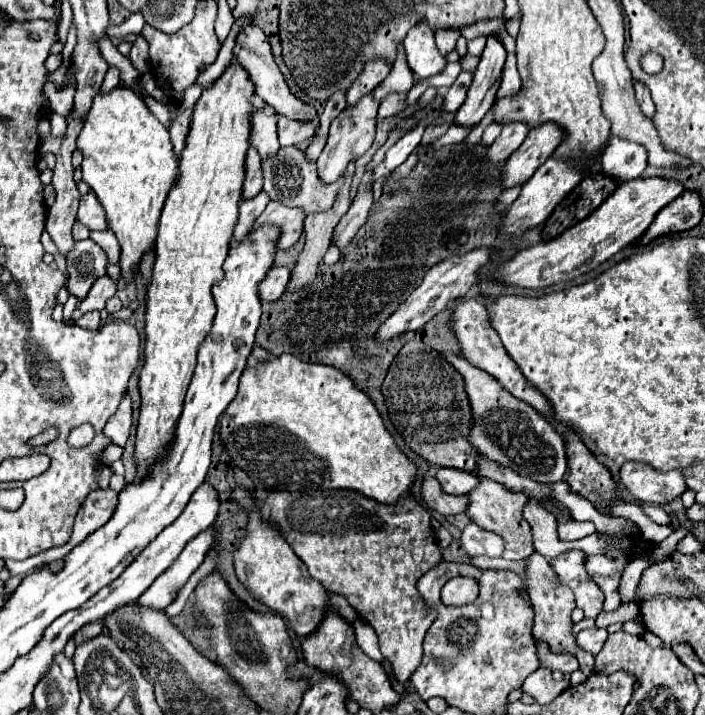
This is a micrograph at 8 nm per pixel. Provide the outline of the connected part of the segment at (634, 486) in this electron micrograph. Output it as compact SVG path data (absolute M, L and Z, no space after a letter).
M629 460L621 468L621 484L641 502L663 506L687 490L681 472L657 472L645 462Z

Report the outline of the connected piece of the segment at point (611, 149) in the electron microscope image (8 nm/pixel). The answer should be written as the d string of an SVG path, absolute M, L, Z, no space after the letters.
M621 136L609 138L605 152L601 156L601 170L605 176L617 180L617 186L641 178L645 168L647 168L645 148Z

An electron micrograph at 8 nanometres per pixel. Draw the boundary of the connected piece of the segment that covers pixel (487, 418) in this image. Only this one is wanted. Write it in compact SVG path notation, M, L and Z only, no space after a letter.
M445 354L445 358L465 378L475 418L469 440L473 440L475 448L479 448L479 452L485 454L489 460L501 466L509 466L517 474L529 476L531 480L545 484L561 482L567 472L567 454L565 454L565 442L555 432L553 424L543 416L539 416L535 408L511 396L505 388L501 388L501 384L493 376L469 364L465 358L459 358L455 354Z

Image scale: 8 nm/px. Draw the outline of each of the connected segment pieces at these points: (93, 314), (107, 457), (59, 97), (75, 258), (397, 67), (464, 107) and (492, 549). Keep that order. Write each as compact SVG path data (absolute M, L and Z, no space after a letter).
M94 310L85 313L76 324L78 324L83 329L96 330L101 323L100 311Z
M110 444L103 452L103 463L110 465L114 461L121 459L123 455L123 448L115 444Z
M75 78L71 82L71 86L67 84L63 90L55 90L55 96L49 96L51 98L51 112L68 116L71 106L73 106L73 92L75 92Z
M81 240L75 242L73 250L69 250L67 258L67 290L75 298L83 300L93 286L93 282L101 276L105 276L107 256L105 252L93 244L93 240Z
M403 46L397 48L397 60L393 64L393 70L389 72L389 76L375 88L375 98L381 100L383 96L391 94L391 92L409 92L411 86L415 84L415 76L407 64Z
M489 36L487 46L479 60L479 66L473 72L473 82L467 90L467 98L461 104L461 108L455 112L453 124L473 128L491 110L495 102L495 92L499 90L499 84L501 84L505 54L507 52L503 44L495 36Z
M471 522L463 530L461 548L465 548L465 552L469 556L497 558L503 552L503 540L501 540L501 536L493 536L493 532L485 532L485 530L477 528L477 524Z

